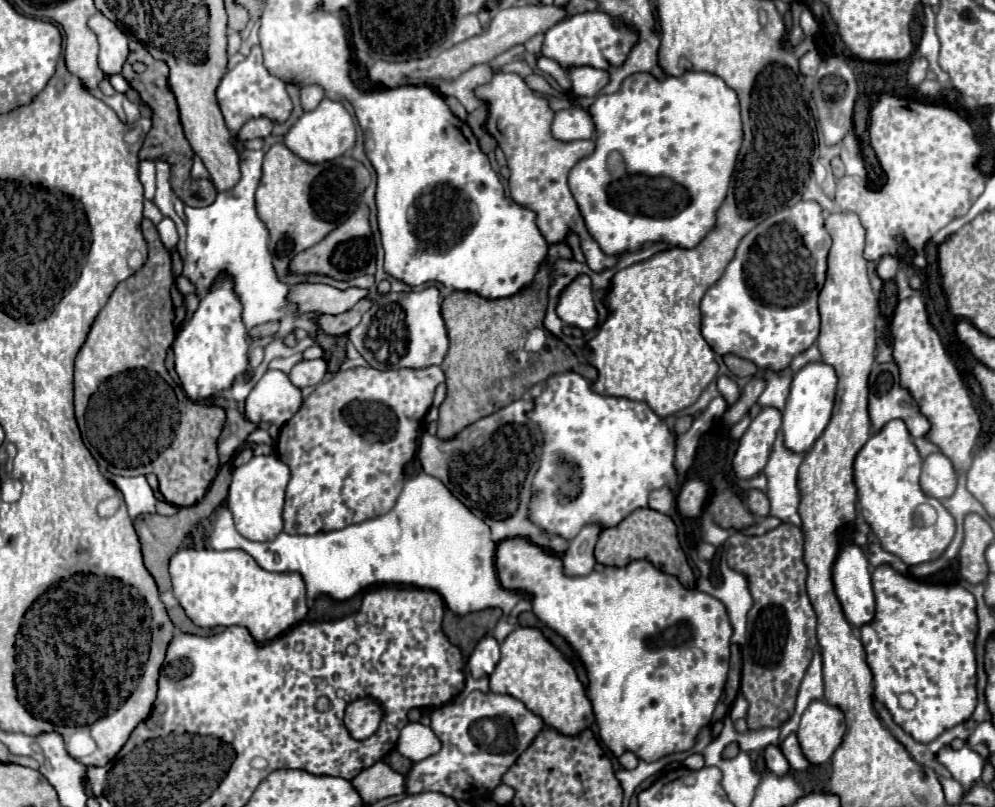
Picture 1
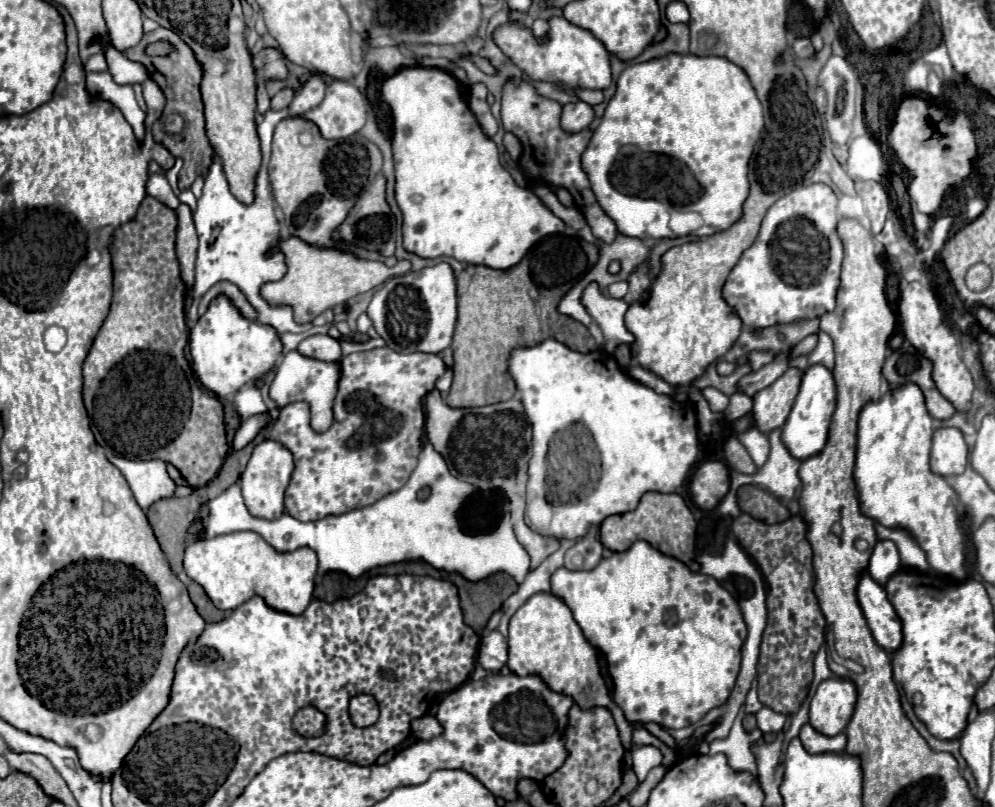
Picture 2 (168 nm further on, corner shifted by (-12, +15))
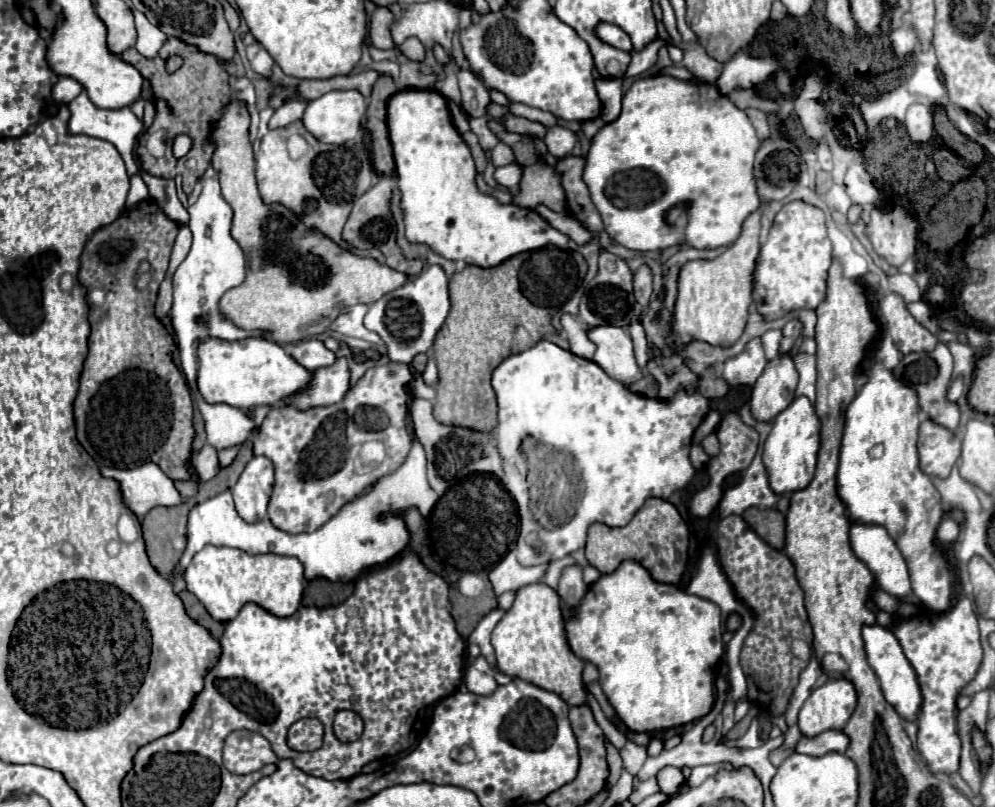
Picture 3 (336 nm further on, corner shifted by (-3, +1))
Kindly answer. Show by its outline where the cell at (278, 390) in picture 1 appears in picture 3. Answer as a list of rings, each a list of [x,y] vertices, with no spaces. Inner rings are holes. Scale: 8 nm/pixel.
[[[339,358],[333,366],[311,370],[309,384],[303,390],[287,396],[283,402],[305,412],[315,406],[329,406],[339,402],[343,394],[347,394],[347,390],[349,390],[349,368],[347,360]]]

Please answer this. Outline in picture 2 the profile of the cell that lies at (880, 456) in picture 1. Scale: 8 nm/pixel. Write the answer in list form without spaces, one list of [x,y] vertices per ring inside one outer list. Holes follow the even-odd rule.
[[[900,384],[886,390],[878,400],[862,406],[858,418],[856,466],[854,480],[860,500],[860,510],[888,526],[912,532],[920,548],[928,556],[934,572],[964,580],[964,536],[958,526],[958,494],[948,486],[946,478],[930,470],[930,444],[934,434],[934,420],[926,410],[922,390],[912,384]]]

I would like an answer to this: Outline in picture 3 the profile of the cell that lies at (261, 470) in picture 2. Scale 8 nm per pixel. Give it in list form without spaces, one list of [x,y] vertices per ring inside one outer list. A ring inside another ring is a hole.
[[[265,456],[253,458],[233,486],[235,508],[245,522],[267,518],[267,504],[273,492],[273,462]]]

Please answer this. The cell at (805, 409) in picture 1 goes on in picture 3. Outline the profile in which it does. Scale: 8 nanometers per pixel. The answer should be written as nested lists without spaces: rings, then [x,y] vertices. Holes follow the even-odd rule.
[[[807,396],[795,398],[775,418],[773,430],[763,448],[763,464],[769,472],[769,484],[775,490],[775,494],[795,492],[805,488],[811,482],[815,474],[815,464],[817,464],[819,434],[821,434],[821,422],[815,414],[815,406],[809,402]]]

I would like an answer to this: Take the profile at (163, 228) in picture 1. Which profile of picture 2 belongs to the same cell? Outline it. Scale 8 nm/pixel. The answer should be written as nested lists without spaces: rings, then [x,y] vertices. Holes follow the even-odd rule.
[[[150,174],[150,176],[148,176],[146,194],[152,196],[152,198],[158,198],[160,202],[164,202],[166,206],[170,206],[170,208],[174,208],[174,210],[176,210],[178,204],[180,204],[178,196],[172,192],[172,188],[170,188],[170,184],[168,184],[168,180],[166,180],[164,174]]]

